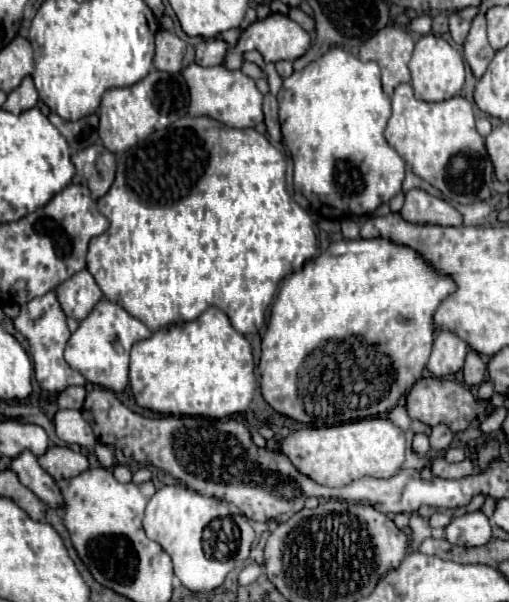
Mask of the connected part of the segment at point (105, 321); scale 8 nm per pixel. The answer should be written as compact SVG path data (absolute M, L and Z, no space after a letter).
M100 299L88 313L88 317L78 323L78 329L68 339L64 359L74 371L84 375L86 381L112 391L122 391L128 385L130 349L136 341L142 341L146 337L150 337L150 331L142 321L128 315L118 303Z

